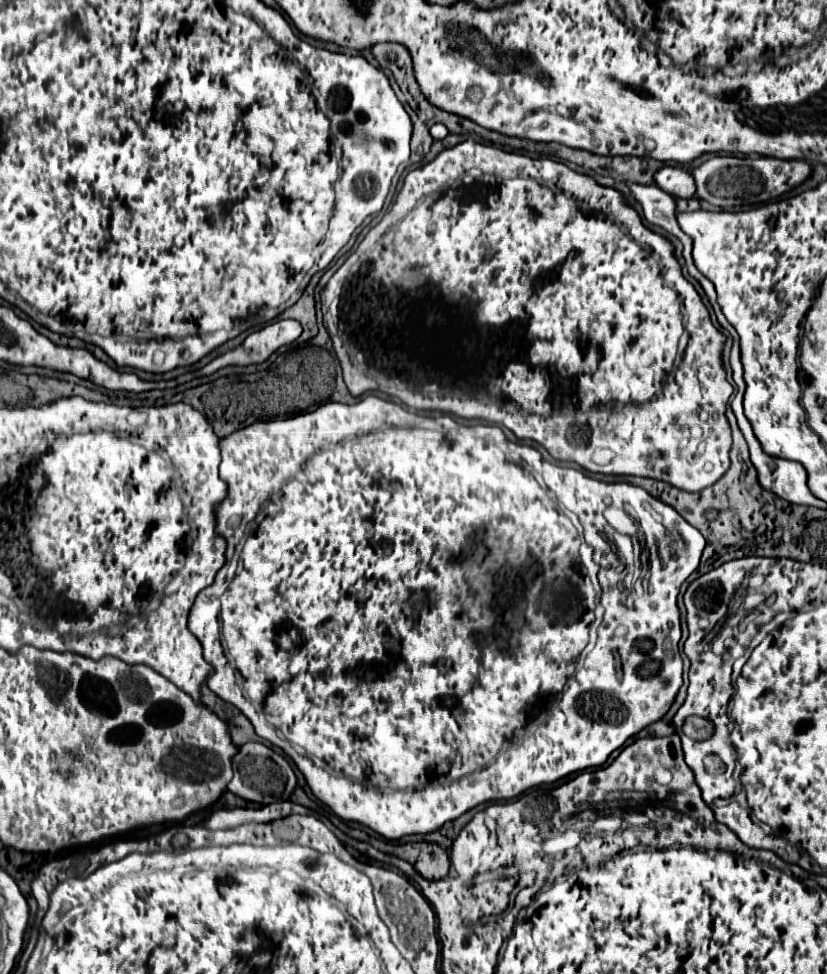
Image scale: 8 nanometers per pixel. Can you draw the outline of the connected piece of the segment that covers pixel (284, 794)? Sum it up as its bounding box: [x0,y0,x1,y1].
[228,743,296,805]

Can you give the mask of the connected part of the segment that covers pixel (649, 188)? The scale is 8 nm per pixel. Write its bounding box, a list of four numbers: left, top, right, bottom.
[630,185,716,297]

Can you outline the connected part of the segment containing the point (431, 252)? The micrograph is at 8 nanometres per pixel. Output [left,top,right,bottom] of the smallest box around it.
[328,138,734,491]

